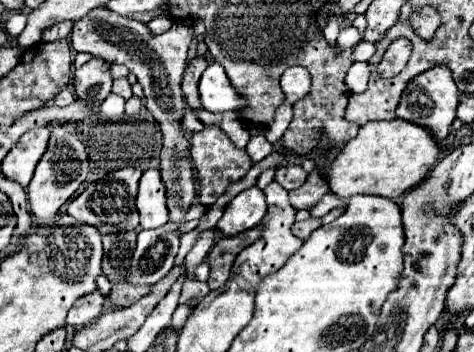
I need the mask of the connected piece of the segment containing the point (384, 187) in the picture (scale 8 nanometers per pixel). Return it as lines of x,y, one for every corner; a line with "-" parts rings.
400,118
368,122
360,128
358,136
340,150
326,176
330,190
344,200
354,194
374,194
394,200
420,184
438,162
438,156
440,144
424,126

